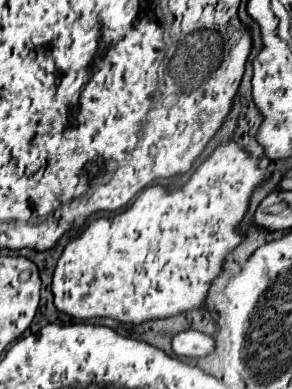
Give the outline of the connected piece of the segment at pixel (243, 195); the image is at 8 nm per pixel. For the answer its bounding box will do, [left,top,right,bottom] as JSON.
[52,142,268,324]

